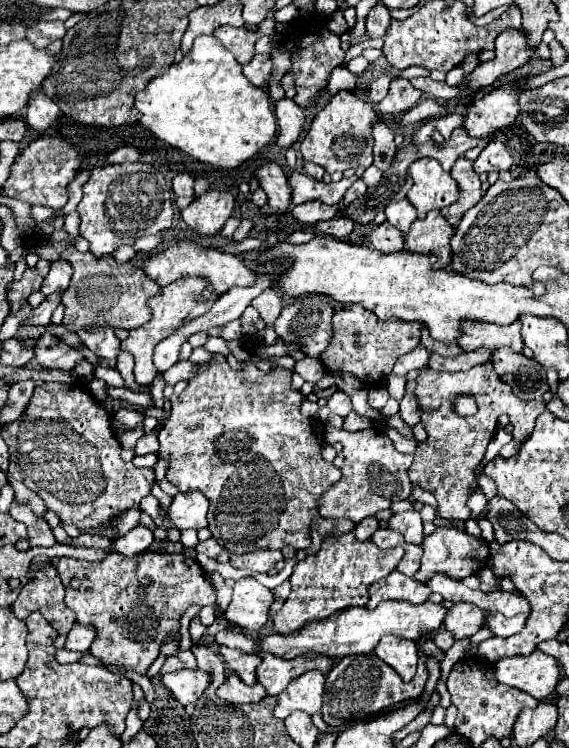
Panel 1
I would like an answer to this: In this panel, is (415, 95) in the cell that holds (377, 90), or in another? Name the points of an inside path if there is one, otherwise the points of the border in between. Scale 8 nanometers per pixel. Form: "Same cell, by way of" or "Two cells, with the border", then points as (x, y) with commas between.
Two cells, with the border (375, 106), (379, 102), (381, 102), (381, 100), (383, 100), (385, 96), (387, 96), (393, 76)

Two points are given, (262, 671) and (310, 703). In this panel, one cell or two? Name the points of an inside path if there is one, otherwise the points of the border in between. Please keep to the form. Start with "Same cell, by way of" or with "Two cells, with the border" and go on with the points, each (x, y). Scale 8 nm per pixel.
Two cells, with the border (277, 697), (285, 690), (291, 680), (298, 678), (309, 670), (319, 670), (319, 672), (326, 675)

